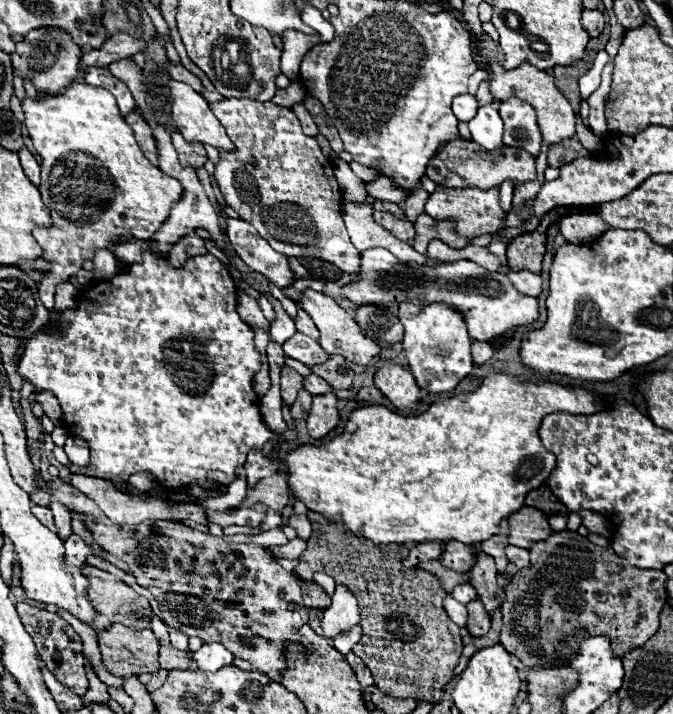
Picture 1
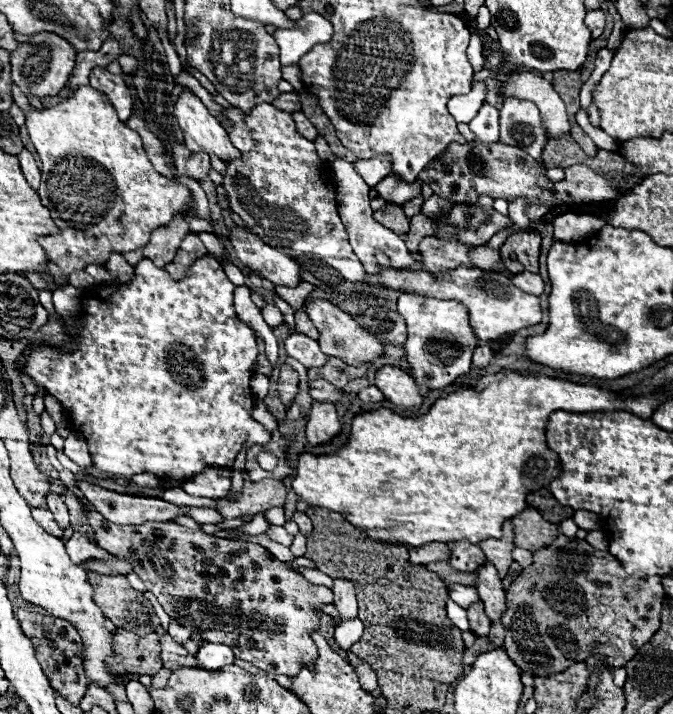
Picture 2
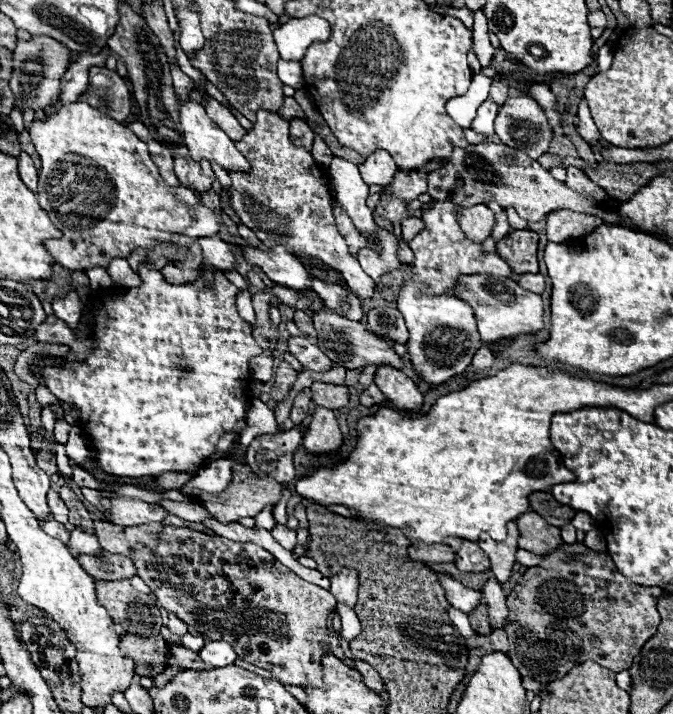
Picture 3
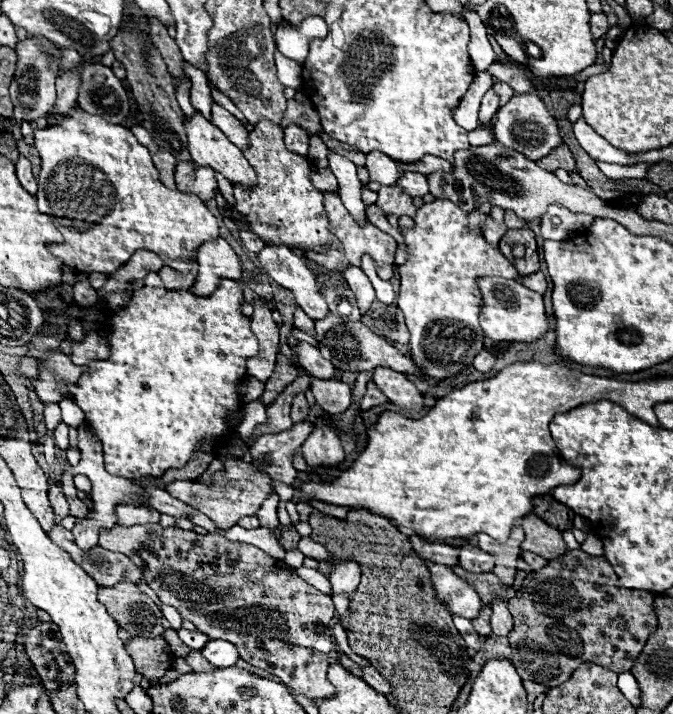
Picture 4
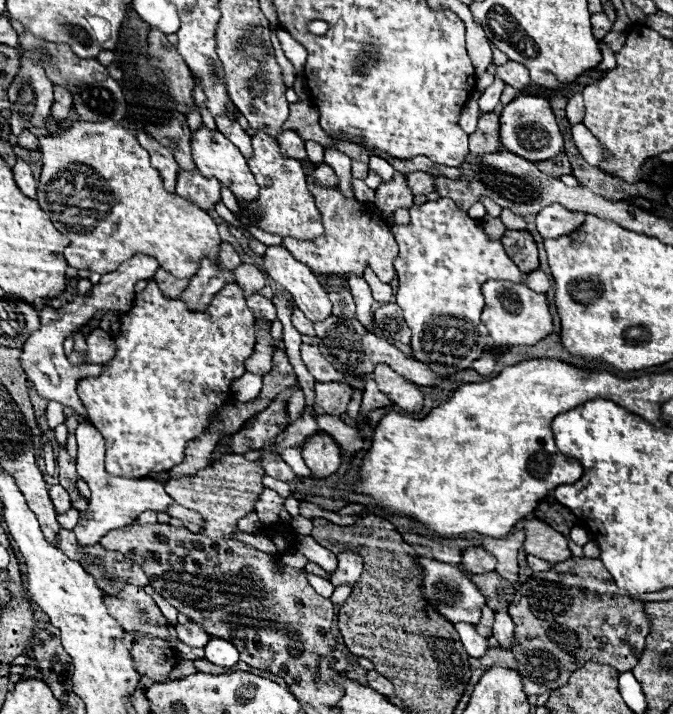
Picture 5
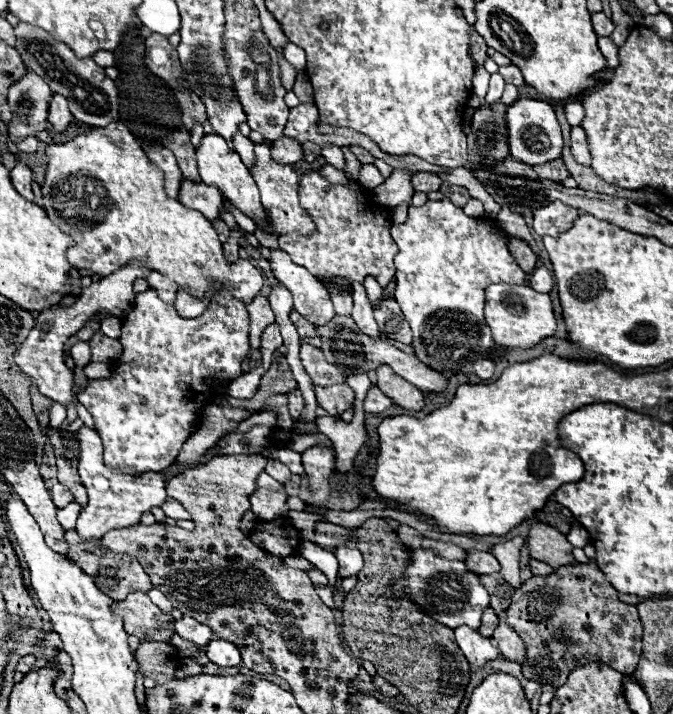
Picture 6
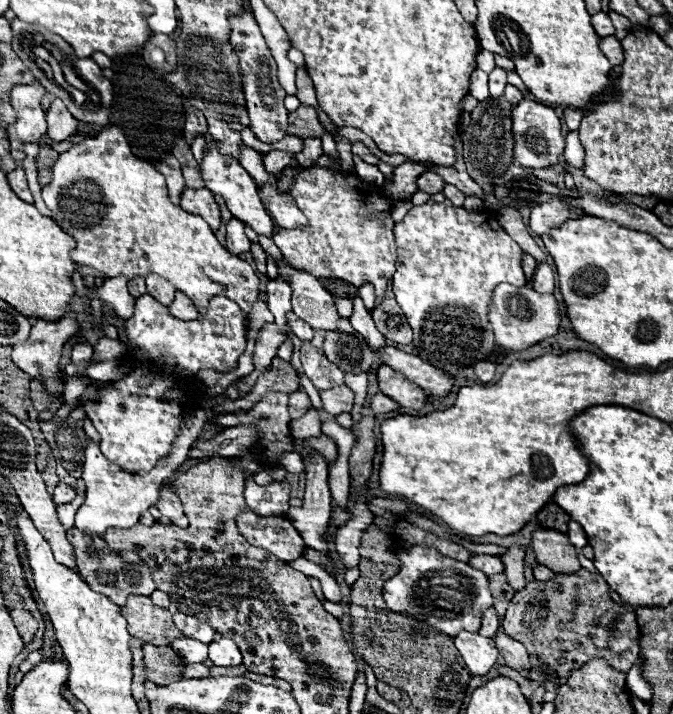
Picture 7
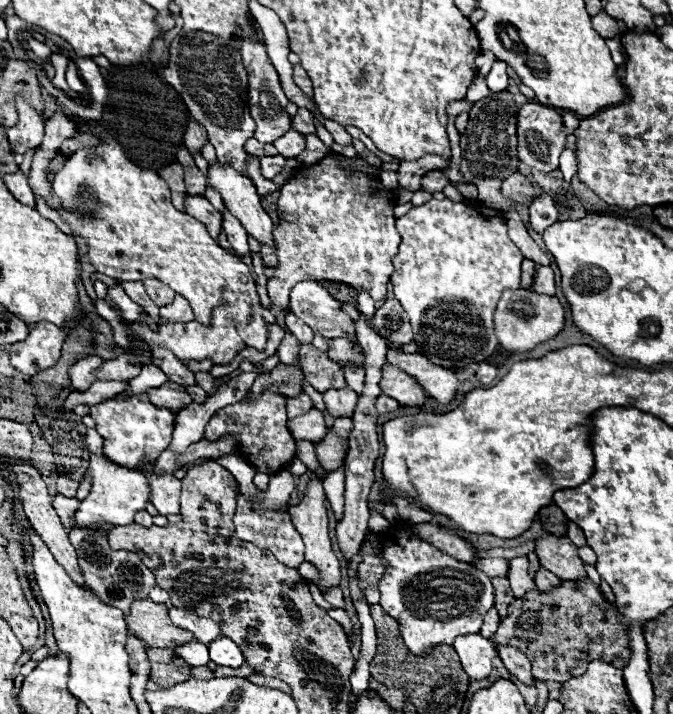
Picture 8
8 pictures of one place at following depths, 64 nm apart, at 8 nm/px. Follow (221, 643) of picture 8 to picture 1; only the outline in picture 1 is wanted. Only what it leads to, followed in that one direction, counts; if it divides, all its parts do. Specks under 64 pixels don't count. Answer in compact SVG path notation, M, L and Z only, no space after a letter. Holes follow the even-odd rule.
M212 642L212 644L204 644L198 652L194 652L194 662L200 670L208 670L208 672L216 672L224 666L230 666L234 660L232 652L226 650L222 644Z

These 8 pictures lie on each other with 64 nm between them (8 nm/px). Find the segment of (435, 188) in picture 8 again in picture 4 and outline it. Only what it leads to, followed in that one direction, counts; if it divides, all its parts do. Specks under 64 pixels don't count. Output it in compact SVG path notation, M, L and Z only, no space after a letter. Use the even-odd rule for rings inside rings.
M404 172L398 178L398 184L412 198L414 196L426 196L428 194L428 178L426 178L426 174L420 174L420 172Z

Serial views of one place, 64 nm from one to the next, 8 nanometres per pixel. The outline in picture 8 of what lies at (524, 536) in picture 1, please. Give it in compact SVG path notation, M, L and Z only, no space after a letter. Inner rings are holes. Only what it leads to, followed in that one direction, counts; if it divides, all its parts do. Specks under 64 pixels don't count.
M540 538L536 540L536 554L542 568L554 572L560 580L582 580L586 578L586 568L578 558L578 546L564 538Z

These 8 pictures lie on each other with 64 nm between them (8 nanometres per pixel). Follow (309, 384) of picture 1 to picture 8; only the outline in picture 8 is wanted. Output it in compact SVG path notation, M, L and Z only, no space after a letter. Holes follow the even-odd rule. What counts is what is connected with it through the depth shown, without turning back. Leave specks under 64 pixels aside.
M342 388L342 390L328 390L322 394L324 396L324 402L326 402L326 410L340 418L340 416L352 416L354 414L354 408L356 408L356 400L358 400L358 394L350 388Z

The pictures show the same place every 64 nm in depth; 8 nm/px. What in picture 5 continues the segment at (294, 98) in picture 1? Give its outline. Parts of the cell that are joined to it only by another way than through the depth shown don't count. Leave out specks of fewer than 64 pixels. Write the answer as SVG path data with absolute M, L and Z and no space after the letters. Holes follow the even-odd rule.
M311 100L296 102L289 105L288 120L282 124L282 130L294 130L298 132L298 136L302 136L302 140L314 140L320 146L328 148L336 142L344 142L346 138L340 136L330 136L326 134L320 124L318 124L318 108L312 104Z

